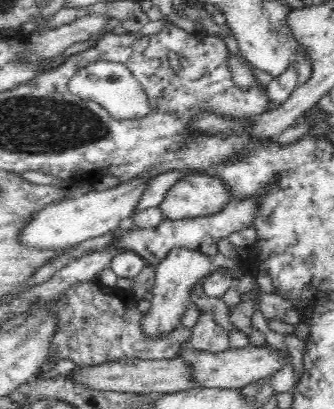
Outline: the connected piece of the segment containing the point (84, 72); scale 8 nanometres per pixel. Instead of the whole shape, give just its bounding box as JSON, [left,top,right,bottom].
[69,62,151,120]

